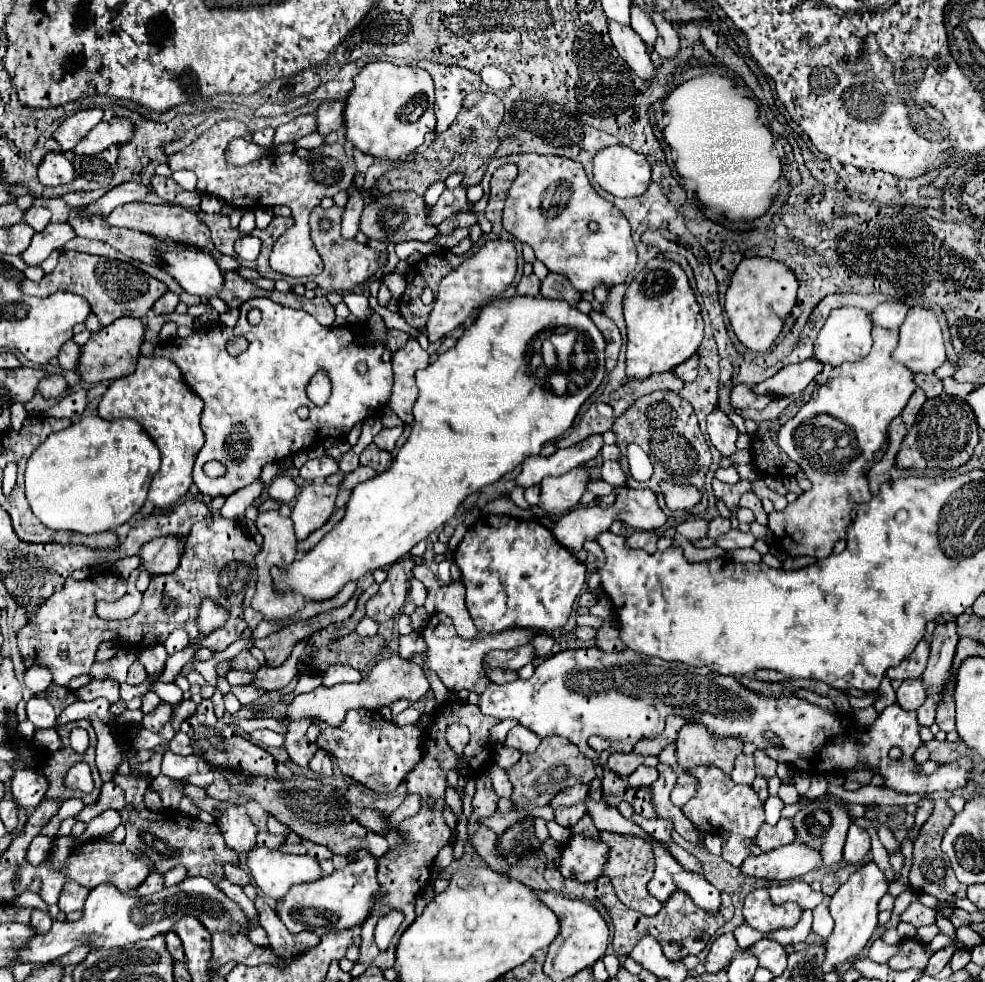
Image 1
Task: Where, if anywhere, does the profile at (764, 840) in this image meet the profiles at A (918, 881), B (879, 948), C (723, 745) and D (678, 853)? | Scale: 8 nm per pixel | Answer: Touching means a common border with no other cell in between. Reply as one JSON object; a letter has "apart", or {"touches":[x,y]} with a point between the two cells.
{"A":"apart","B":"apart","C":"apart","D":"apart"}

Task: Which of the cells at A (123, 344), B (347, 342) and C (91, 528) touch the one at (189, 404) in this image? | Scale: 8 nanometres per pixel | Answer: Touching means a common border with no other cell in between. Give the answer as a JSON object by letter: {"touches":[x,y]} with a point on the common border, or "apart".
{"A":{"touches":[127,374]},"B":{"touches":[201,411]},"C":{"touches":[147,434]}}

